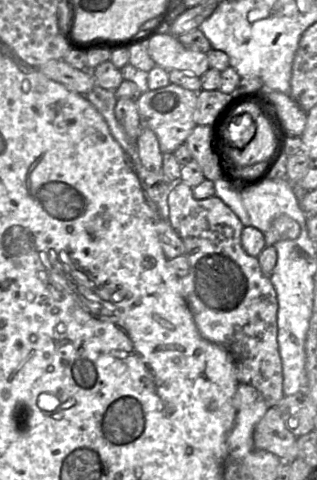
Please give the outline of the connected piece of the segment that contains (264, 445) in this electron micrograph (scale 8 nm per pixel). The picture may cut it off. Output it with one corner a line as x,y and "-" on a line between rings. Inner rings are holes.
277,406
268,408
253,434
257,448
271,452
281,461
290,463
298,458
297,438
286,427

